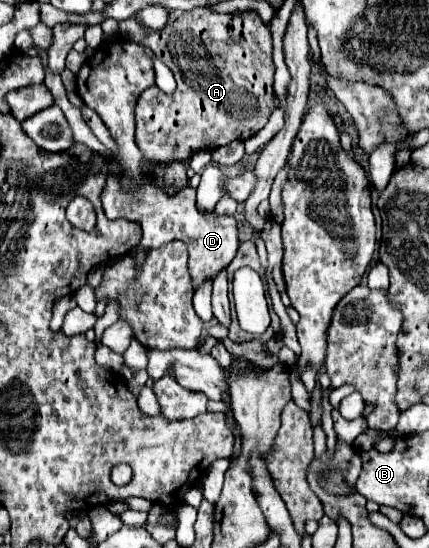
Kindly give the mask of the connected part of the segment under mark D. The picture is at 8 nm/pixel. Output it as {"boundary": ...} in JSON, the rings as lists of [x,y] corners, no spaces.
{"boundary":[[[34,47],[38,51],[38,59],[44,65],[46,71],[46,79],[44,85],[54,91],[54,99],[56,105],[62,107],[72,131],[74,131],[74,139],[78,143],[84,143],[90,151],[94,151],[96,155],[100,155],[106,163],[108,163],[108,179],[106,179],[106,187],[102,189],[102,211],[108,219],[118,219],[118,217],[128,217],[132,221],[138,221],[142,225],[142,241],[140,245],[144,249],[154,249],[154,247],[162,247],[172,239],[180,239],[188,245],[190,251],[190,277],[194,283],[194,291],[200,289],[200,285],[208,279],[214,279],[222,269],[226,269],[232,259],[236,257],[238,251],[238,229],[236,229],[236,219],[234,217],[226,217],[226,215],[216,215],[216,213],[202,213],[196,207],[196,193],[192,187],[186,187],[182,191],[178,191],[174,197],[168,197],[162,189],[158,189],[156,185],[144,183],[138,189],[126,189],[120,183],[120,177],[124,175],[122,165],[118,165],[118,161],[114,161],[112,153],[94,137],[94,133],[90,131],[90,127],[86,125],[86,121],[80,115],[80,109],[76,109],[74,105],[70,105],[70,101],[66,99],[66,91],[64,85],[60,81],[60,73],[50,73],[50,69],[46,69],[46,49]]]}

